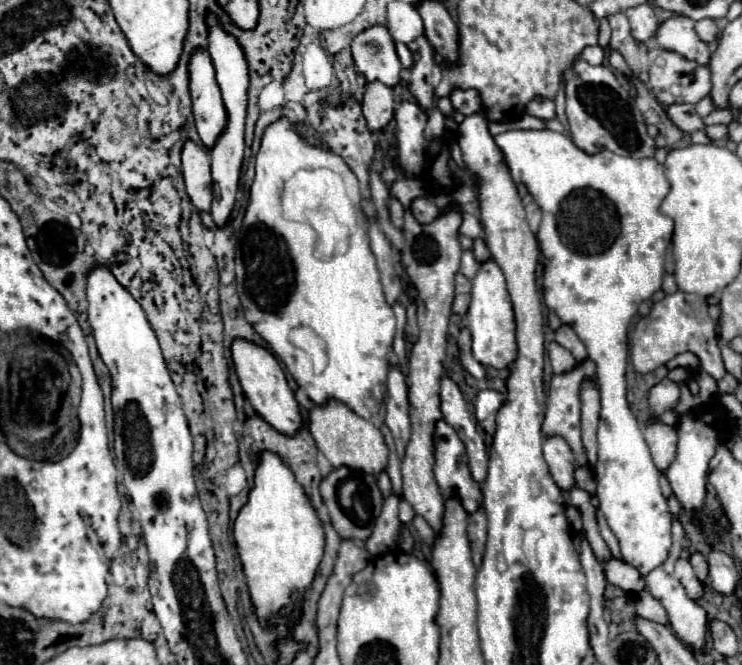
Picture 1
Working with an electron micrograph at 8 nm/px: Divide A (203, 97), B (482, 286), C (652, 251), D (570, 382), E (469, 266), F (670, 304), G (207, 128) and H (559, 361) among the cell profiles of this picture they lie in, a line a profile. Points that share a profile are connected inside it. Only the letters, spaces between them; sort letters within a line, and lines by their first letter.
A G
B
C
D
E
F
H

